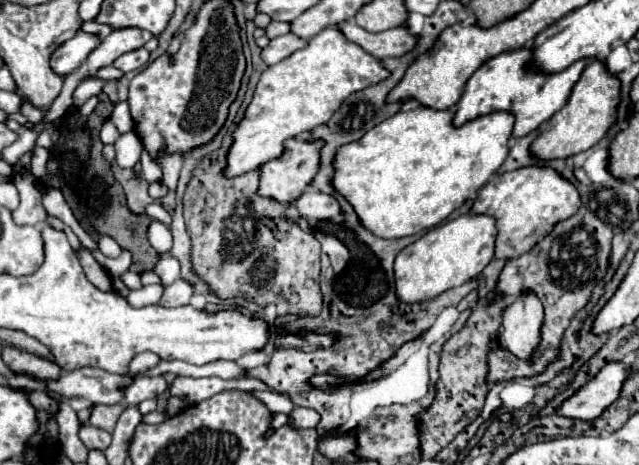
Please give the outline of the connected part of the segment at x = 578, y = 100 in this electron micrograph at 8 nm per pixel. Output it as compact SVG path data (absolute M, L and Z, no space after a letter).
M593 60L581 74L581 80L575 84L569 102L553 114L547 122L545 130L531 144L531 150L545 160L553 158L571 158L579 152L593 148L617 122L617 108L621 104L621 82L617 74L609 72L609 68L601 60Z

